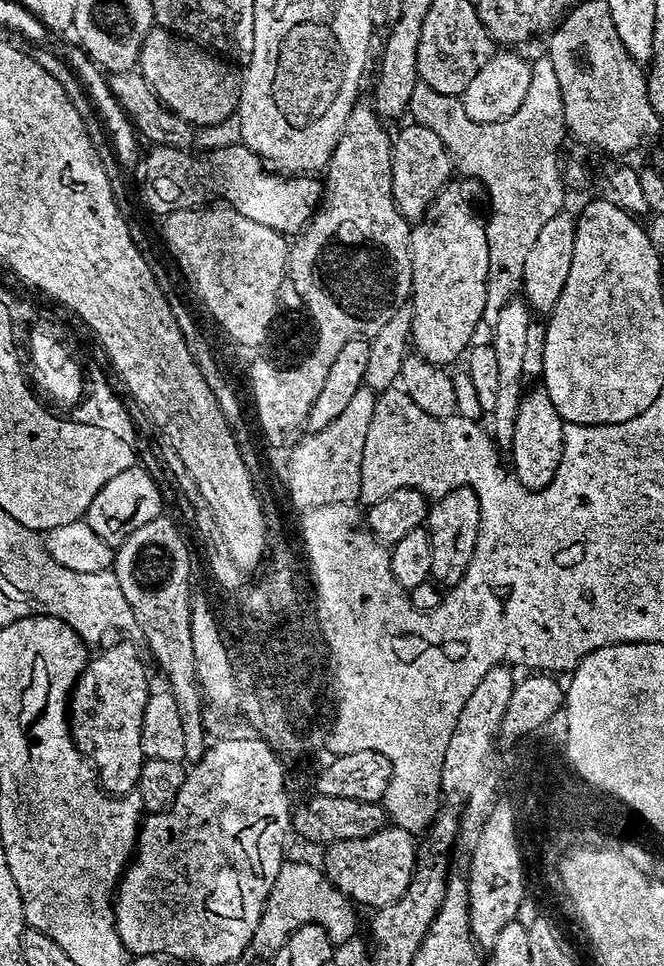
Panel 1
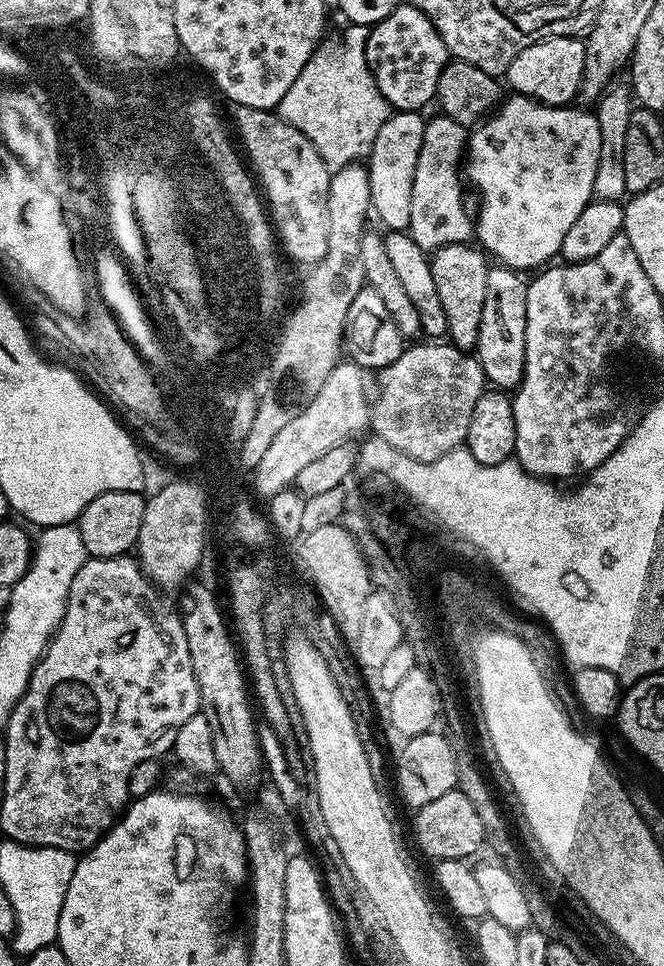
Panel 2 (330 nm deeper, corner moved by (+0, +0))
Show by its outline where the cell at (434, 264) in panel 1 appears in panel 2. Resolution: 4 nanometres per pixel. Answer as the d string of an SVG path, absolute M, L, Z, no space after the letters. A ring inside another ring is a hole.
M436 114L433 120L429 119L424 125L422 150L418 150L418 166L414 166L414 191L410 201L410 226L407 231L412 240L418 242L418 246L429 254L447 244L467 244L473 239L474 218L466 218L466 214L462 214L460 210L462 206L458 206L456 202L458 190L466 190L465 181L462 179L462 161L466 156L468 137L465 125L454 122L454 118L443 114ZM448 186L454 190L454 204L444 204L446 196L442 196L442 190L446 192Z

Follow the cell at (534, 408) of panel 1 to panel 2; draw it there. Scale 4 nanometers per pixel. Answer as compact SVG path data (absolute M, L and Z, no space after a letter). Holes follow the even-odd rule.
M489 267L486 274L486 306L482 306L482 330L474 355L480 361L484 379L493 389L515 390L520 387L526 366L526 290L528 280L517 269Z

